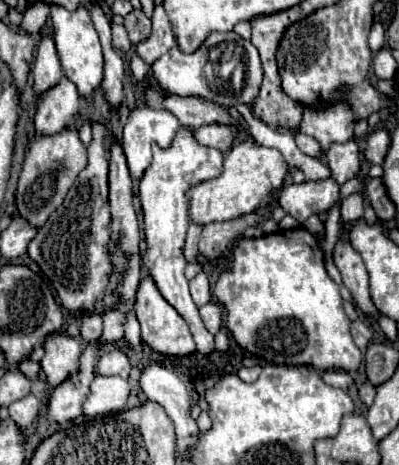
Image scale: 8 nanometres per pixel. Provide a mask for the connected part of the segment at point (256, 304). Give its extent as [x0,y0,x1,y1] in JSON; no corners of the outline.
[215,226,363,372]

